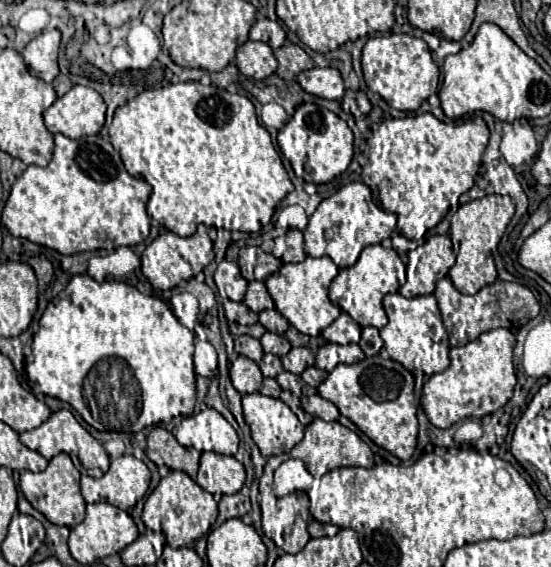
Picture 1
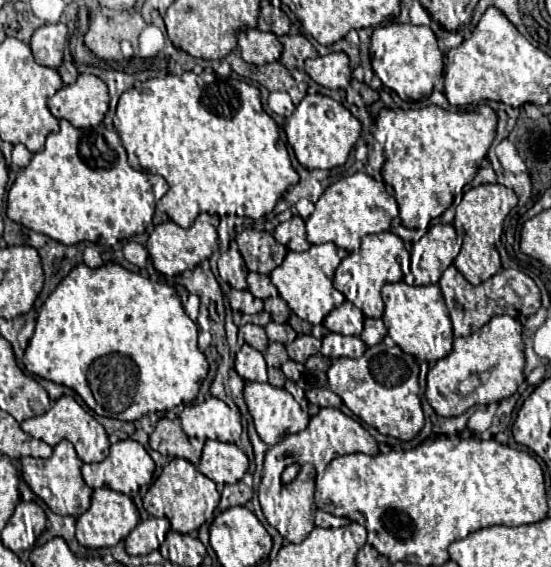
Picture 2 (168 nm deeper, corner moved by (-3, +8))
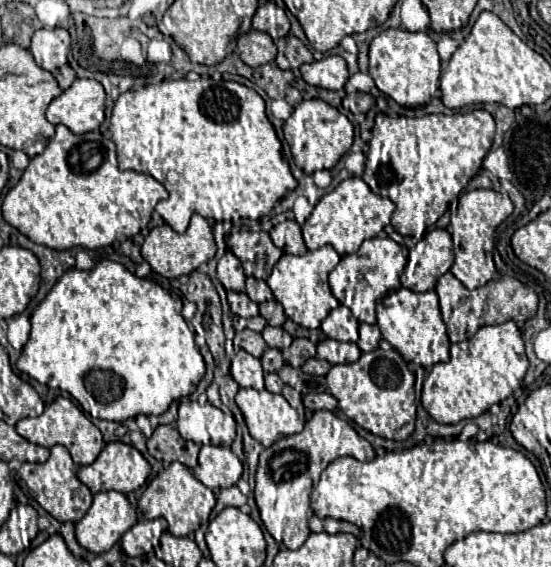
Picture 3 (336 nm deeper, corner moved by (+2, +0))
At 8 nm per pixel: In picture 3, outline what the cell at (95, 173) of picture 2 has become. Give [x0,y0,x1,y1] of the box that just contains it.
[2,124,166,250]

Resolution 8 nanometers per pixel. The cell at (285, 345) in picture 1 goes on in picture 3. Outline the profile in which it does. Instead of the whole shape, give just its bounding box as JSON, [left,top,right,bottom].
[262,326,292,350]

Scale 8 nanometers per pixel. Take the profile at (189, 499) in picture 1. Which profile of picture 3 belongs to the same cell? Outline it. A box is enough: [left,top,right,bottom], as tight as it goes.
[138,462,216,536]

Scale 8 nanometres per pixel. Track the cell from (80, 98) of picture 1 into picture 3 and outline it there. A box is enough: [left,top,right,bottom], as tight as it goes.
[46,78,104,134]

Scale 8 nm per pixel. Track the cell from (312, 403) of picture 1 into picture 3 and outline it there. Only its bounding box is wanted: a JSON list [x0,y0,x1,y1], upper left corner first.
[304,392,338,410]

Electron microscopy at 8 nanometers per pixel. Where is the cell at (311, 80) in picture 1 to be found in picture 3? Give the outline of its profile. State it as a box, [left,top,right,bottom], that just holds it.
[300,54,348,90]

